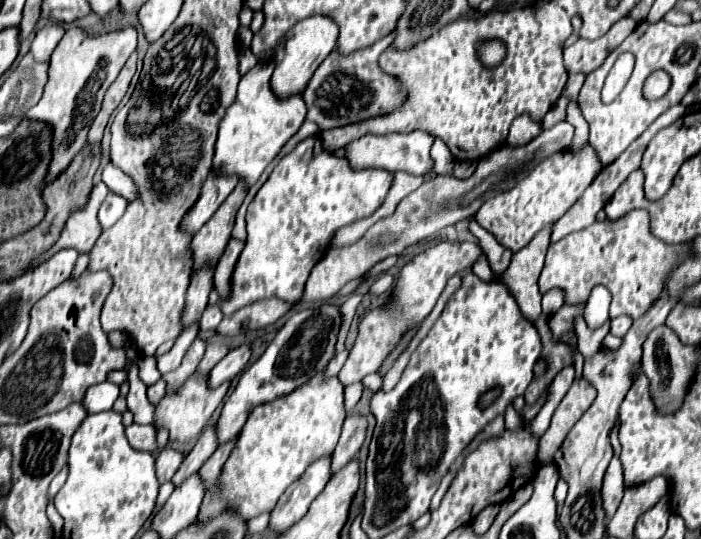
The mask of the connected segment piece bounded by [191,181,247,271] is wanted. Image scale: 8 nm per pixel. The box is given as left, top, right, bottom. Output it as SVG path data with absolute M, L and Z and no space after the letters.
M239 181L233 193L225 199L225 203L217 209L217 213L203 225L203 229L193 237L191 251L193 251L193 271L201 267L201 263L217 263L223 255L227 241L231 239L231 231L235 225L235 215L245 199L245 185Z

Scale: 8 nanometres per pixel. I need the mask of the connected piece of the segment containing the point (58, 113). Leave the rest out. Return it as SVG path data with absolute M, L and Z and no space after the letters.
M125 27L101 37L87 37L83 29L67 29L59 45L55 47L51 61L49 61L49 79L43 91L41 101L27 111L29 119L43 121L51 125L51 151L53 159L49 163L49 171L43 179L43 185L47 187L85 147L87 143L87 133L91 129L93 119L97 117L103 95L107 87L117 79L121 67L129 59L129 55L137 47L137 31L135 27Z

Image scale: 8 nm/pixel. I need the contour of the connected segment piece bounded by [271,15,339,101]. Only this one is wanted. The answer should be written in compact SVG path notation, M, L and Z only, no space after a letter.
M315 15L315 17L303 19L285 35L283 47L279 45L277 53L275 53L275 73L271 77L271 89L277 95L277 99L283 101L283 99L303 93L303 89L307 87L307 81L313 77L315 69L335 49L337 33L339 33L339 27L331 19Z

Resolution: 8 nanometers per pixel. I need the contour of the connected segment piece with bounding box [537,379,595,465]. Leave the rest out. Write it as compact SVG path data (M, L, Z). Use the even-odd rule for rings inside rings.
M585 379L573 381L571 389L563 397L561 405L557 407L557 411L555 411L555 415L551 419L551 427L539 439L537 463L541 463L541 465L553 463L555 451L561 447L563 439L567 437L567 433L571 431L571 427L577 423L577 419L593 403L593 399L595 399L595 389Z

